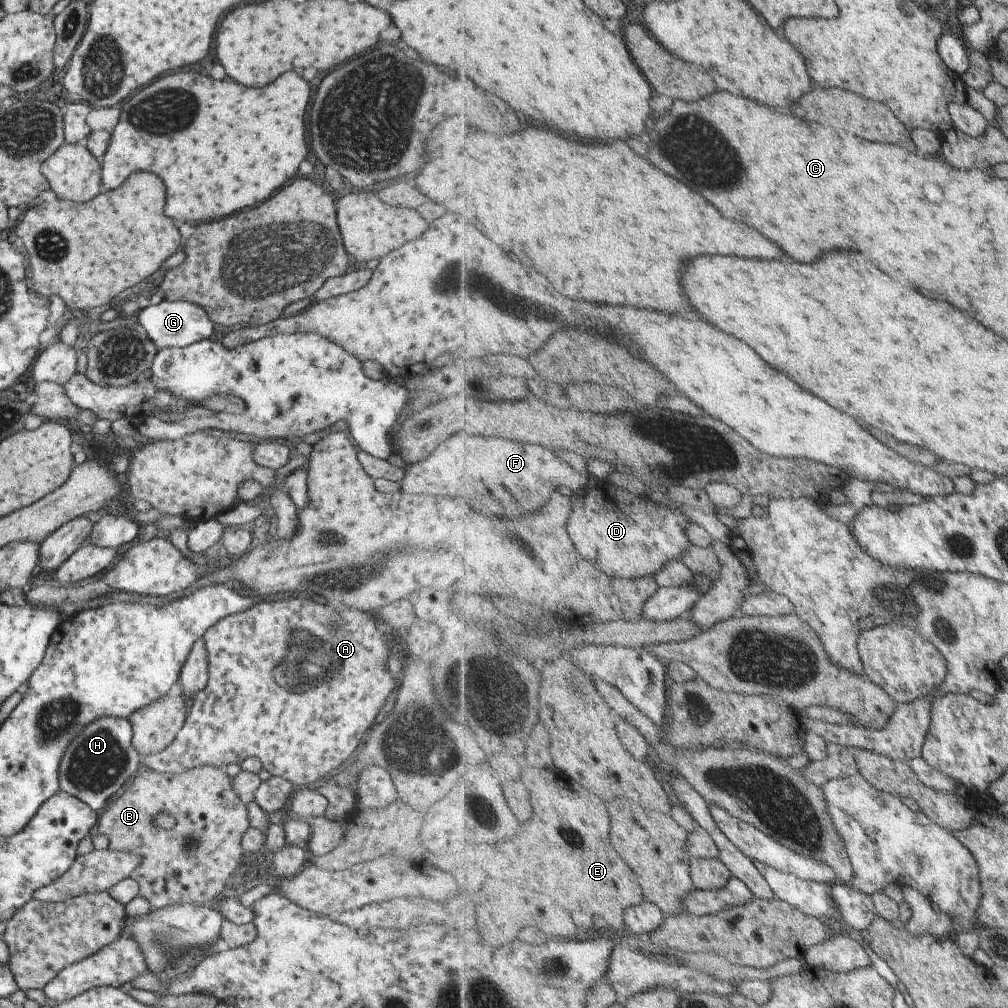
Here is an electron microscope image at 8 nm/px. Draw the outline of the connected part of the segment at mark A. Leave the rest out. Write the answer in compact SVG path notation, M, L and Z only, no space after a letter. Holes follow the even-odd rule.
M303 595L283 596L283 600L258 600L251 606L251 624L247 624L247 609L224 616L211 625L202 636L206 653L207 676L204 687L194 696L187 706L181 730L177 731L175 738L161 752L139 758L140 768L149 768L152 771L174 775L200 766L217 767L225 769L229 764L240 763L244 758L259 758L262 768L270 775L288 780L295 788L305 788L307 784L319 780L323 774L337 768L343 760L347 760L357 744L364 738L369 724L375 720L379 708L383 706L391 690L397 687L398 681L385 671L385 662L391 644L388 644L387 630L372 616L372 612L344 609L332 604L315 604L315 598L304 598ZM242 632L251 632L251 642L240 639Z

